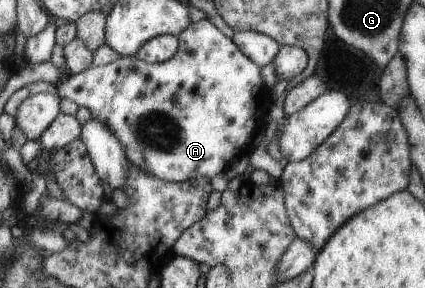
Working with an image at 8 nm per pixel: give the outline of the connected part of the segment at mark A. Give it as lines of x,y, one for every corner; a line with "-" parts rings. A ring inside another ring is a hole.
204,18
200,21
190,23
178,35
178,52
170,60
163,61
163,63
147,63
146,61
141,61
136,56
120,56
119,59
109,64
96,67
91,66
85,71
70,75
69,79
63,78
61,83
57,83
55,87
61,98
67,97
71,101
75,101
79,108
87,108
91,113
91,117
97,117
97,119
101,119
107,125
115,133
115,137
118,137
119,141
122,141
123,149
126,149
127,157
133,165
144,167
159,179
181,183
182,181
194,180
196,177
213,177
213,175
225,171
227,163
233,161
247,147
247,143
251,141
253,133
259,127
261,117
269,111
269,107
273,104
271,88
265,85
263,79
261,79
261,68
259,65
255,65
255,62
251,61
251,58
247,57
247,54
244,54
232,39
227,39
215,27
212,21

